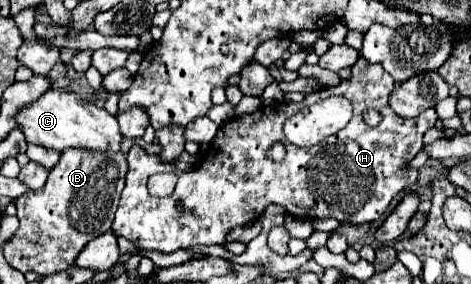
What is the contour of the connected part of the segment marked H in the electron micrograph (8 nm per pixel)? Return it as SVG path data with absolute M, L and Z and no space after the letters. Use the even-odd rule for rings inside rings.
M359 57L359 61L353 65L353 77L349 81L341 81L337 87L323 87L321 91L309 93L305 97L305 101L301 101L301 103L281 103L281 105L273 105L273 107L263 107L251 115L241 115L241 117L235 117L235 119L223 123L219 127L215 139L211 141L211 147L209 147L209 153L207 153L203 165L189 173L179 171L171 163L163 163L159 159L159 155L149 155L143 147L133 145L131 151L127 153L127 161L129 161L129 173L137 173L137 175L133 175L129 179L129 173L127 173L127 183L121 193L119 209L113 219L115 235L121 235L133 243L139 243L141 249L157 249L163 253L171 253L177 249L189 249L195 245L217 245L217 243L221 245L225 241L225 235L231 229L253 223L253 219L259 219L261 213L265 211L265 207L271 203L281 205L289 213L293 213L297 217L307 217L307 219L333 217L341 223L351 223L351 225L377 221L385 213L391 199L417 181L419 173L417 173L417 169L409 167L409 161L423 149L423 135L431 127L435 127L435 121L437 121L435 109L427 109L427 111L423 111L423 115L413 117L413 119L403 119L399 115L395 115L395 111L391 111L389 101L387 101L391 95L391 87L393 87L393 79L389 73L383 71L381 65L369 65L365 59ZM329 95L343 95L351 101L353 117L351 117L349 125L343 131L327 137L323 143L309 147L309 149L299 149L291 143L285 143L285 159L273 161L267 155L267 151L273 143L283 143L285 119L291 117L303 105L311 105L319 99L327 99ZM365 109L377 109L383 115L383 121L377 127L365 125L361 119L361 113ZM163 171L175 173L179 177L179 181L177 181L177 189L169 197L157 199L157 197L149 195L147 175L143 175L143 173L163 173Z

